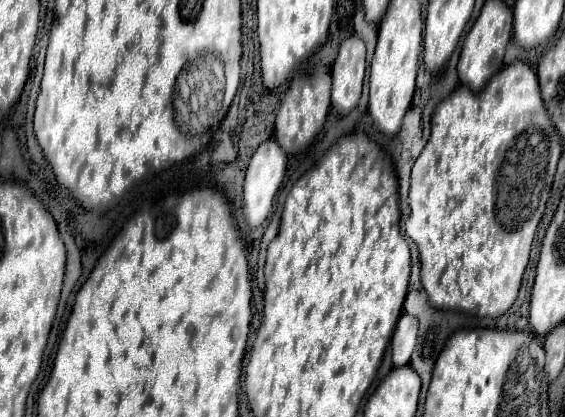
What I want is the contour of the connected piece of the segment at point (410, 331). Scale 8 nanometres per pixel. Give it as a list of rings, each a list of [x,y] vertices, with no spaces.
[[[404,313],[398,321],[394,337],[392,337],[394,367],[404,367],[410,363],[410,355],[416,347],[416,339],[418,339],[418,319]]]

